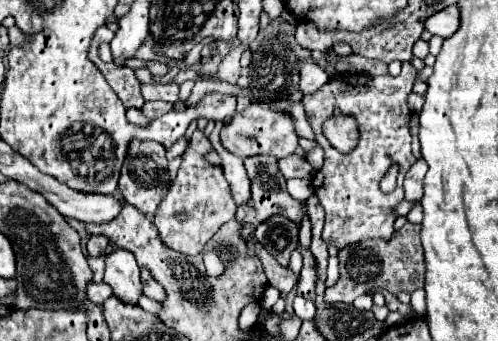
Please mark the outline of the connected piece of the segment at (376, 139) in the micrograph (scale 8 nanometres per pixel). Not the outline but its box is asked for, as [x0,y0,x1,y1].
[304,63,416,249]

